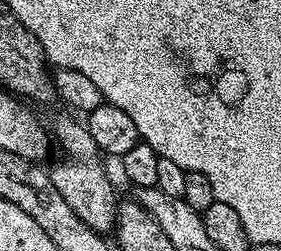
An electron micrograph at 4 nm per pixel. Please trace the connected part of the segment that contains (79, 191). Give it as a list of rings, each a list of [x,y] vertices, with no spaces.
[[[62,119],[55,125],[54,131],[52,127],[52,135],[57,146],[59,143],[74,158],[62,159],[54,168],[49,168],[48,174],[52,185],[56,185],[56,193],[60,193],[64,201],[68,201],[72,213],[76,213],[76,217],[80,217],[80,221],[84,221],[88,229],[99,233],[113,232],[114,224],[118,222],[119,200],[114,199],[114,187],[102,168],[103,160],[99,158],[100,152],[96,141],[92,141],[92,133],[86,130],[81,122]]]

